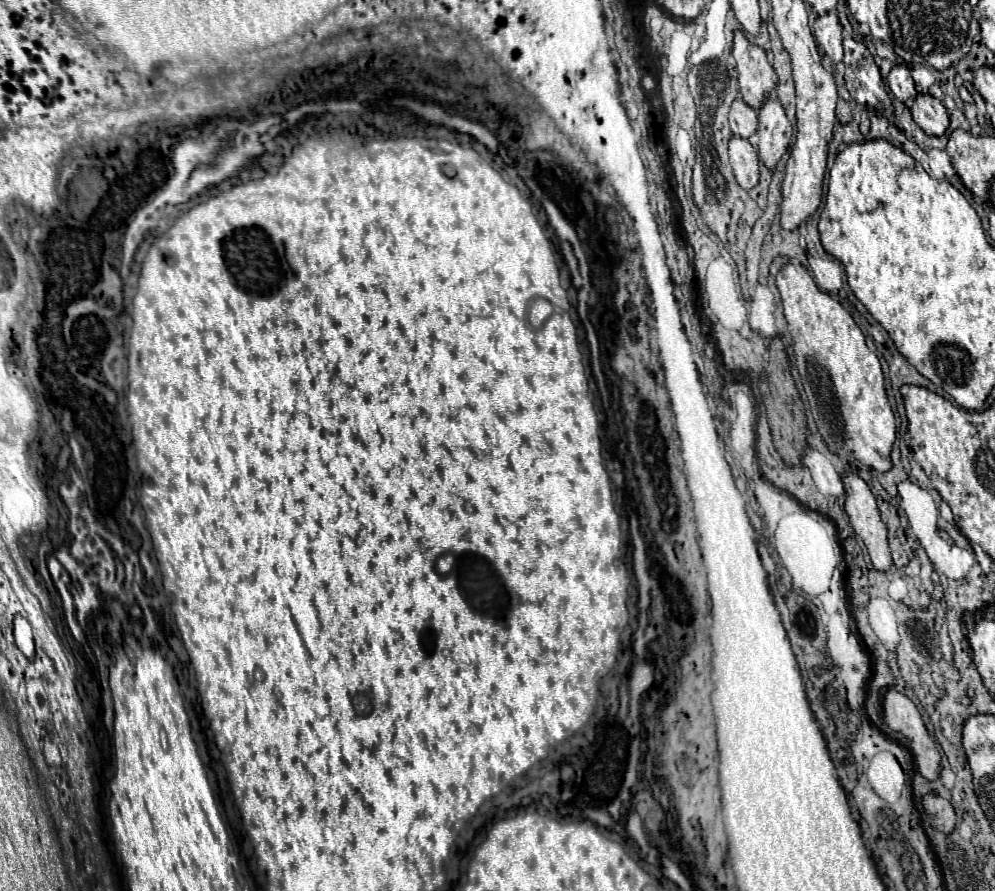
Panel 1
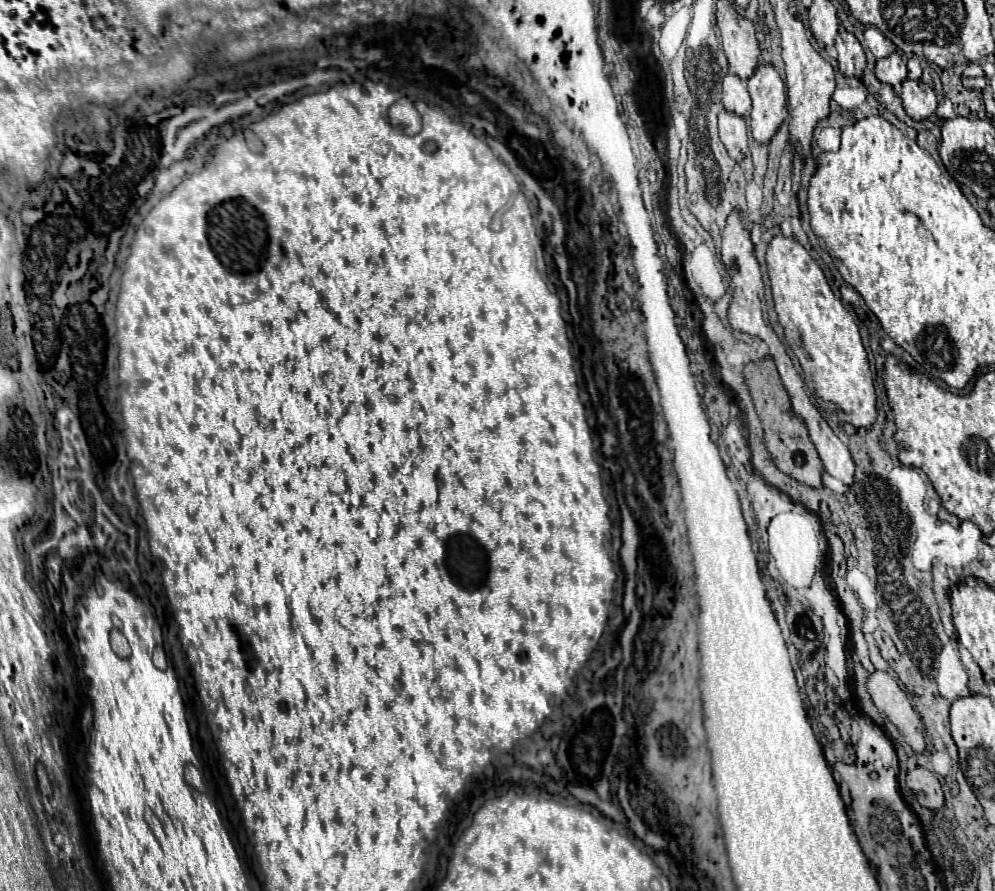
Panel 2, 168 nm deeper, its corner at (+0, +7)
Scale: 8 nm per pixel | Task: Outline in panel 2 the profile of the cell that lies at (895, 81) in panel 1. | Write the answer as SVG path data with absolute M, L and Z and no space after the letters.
M896 52L890 54L890 56L886 56L886 58L878 58L878 60L876 60L874 74L876 74L876 78L878 78L880 82L894 86L894 90L900 90L902 78L908 76L906 64L902 62L902 58L900 58Z

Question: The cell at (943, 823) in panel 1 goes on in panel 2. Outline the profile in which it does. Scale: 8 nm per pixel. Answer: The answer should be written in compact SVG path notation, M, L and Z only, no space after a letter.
M914 766L912 770L908 770L906 786L912 790L912 794L916 796L916 800L922 806L926 806L930 810L944 806L944 794L942 794L940 782L930 770L926 770L922 766Z

